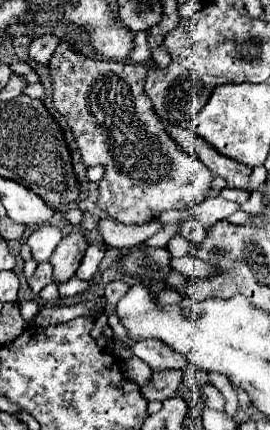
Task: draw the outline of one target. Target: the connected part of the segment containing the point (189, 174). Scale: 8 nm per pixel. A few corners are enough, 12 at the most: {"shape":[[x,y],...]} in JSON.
{"shape":[[62,41],[54,109],[98,209],[144,225],[206,199],[212,173],[144,95],[144,65]]}

